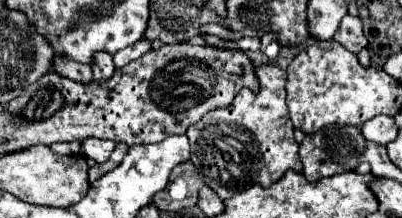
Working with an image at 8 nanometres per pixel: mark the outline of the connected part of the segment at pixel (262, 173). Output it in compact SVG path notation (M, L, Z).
M274 63L256 65L254 69L260 89L254 95L250 89L242 89L234 101L228 107L218 107L206 115L194 127L188 127L184 133L190 141L190 161L202 175L204 183L218 193L220 199L230 199L234 193L250 187L250 185L262 185L270 187L270 183L276 183L284 177L288 169L302 173L302 163L298 157L298 143L294 141L294 127L290 123L288 107L286 107L286 71L280 69Z

